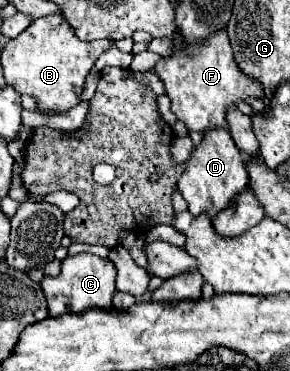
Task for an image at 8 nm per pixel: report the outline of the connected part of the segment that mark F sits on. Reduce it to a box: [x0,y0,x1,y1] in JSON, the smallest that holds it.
[154,29,264,133]

